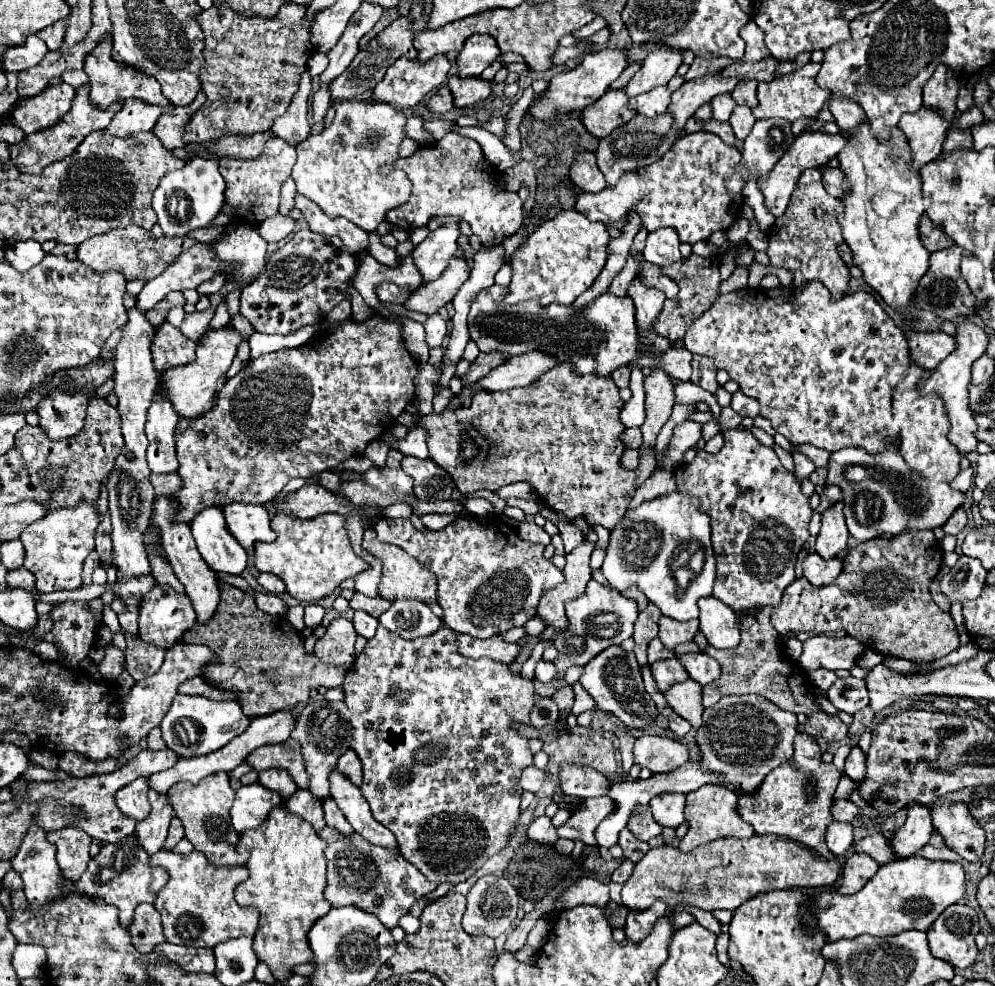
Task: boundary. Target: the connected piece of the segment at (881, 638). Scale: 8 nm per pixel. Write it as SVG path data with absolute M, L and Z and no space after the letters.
M905 532L895 538L875 538L849 548L845 556L845 568L841 576L829 586L815 588L805 578L795 578L781 596L781 602L773 606L771 624L779 634L787 632L809 632L827 634L835 630L845 630L849 636L861 640L865 648L875 650L883 656L895 656L905 660L937 660L959 648L957 626L947 612L943 612L929 594L929 582L941 568L943 550L935 540L933 532Z

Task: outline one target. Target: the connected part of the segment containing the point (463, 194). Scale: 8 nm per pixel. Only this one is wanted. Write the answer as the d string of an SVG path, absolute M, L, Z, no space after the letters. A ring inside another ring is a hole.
M457 132L447 134L443 140L439 140L433 146L419 146L417 152L409 158L399 158L393 168L403 168L405 174L409 176L409 180L413 182L413 194L409 198L409 202L401 204L399 208L387 212L387 222L411 232L415 230L415 226L425 226L429 222L429 218L433 216L453 216L459 218L463 222L467 222L473 230L475 236L481 238L483 244L491 244L495 238L501 240L505 236L515 234L521 224L523 224L523 202L517 194L507 192L507 190L499 190L497 188L497 174L493 172L491 164L485 160L481 146L471 140L471 138L463 138Z

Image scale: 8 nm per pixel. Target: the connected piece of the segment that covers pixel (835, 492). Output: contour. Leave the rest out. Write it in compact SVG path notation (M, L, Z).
M827 486L827 488L821 492L821 504L819 504L817 512L819 512L819 514L823 514L829 506L837 504L839 500L841 500L841 490L839 490L837 486Z

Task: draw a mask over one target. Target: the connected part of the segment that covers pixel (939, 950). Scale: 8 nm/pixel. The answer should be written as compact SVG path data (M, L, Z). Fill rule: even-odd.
M953 904L927 930L929 950L939 960L953 964L953 968L969 968L979 952L973 942L975 934L979 934L977 912L969 906Z

